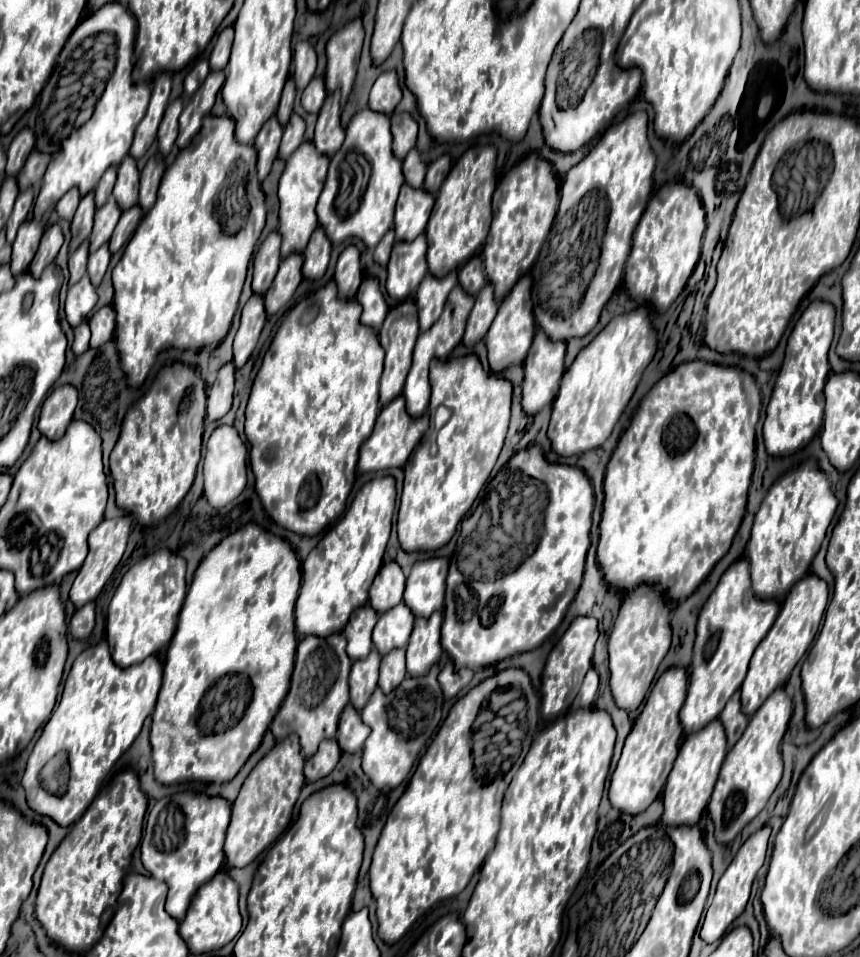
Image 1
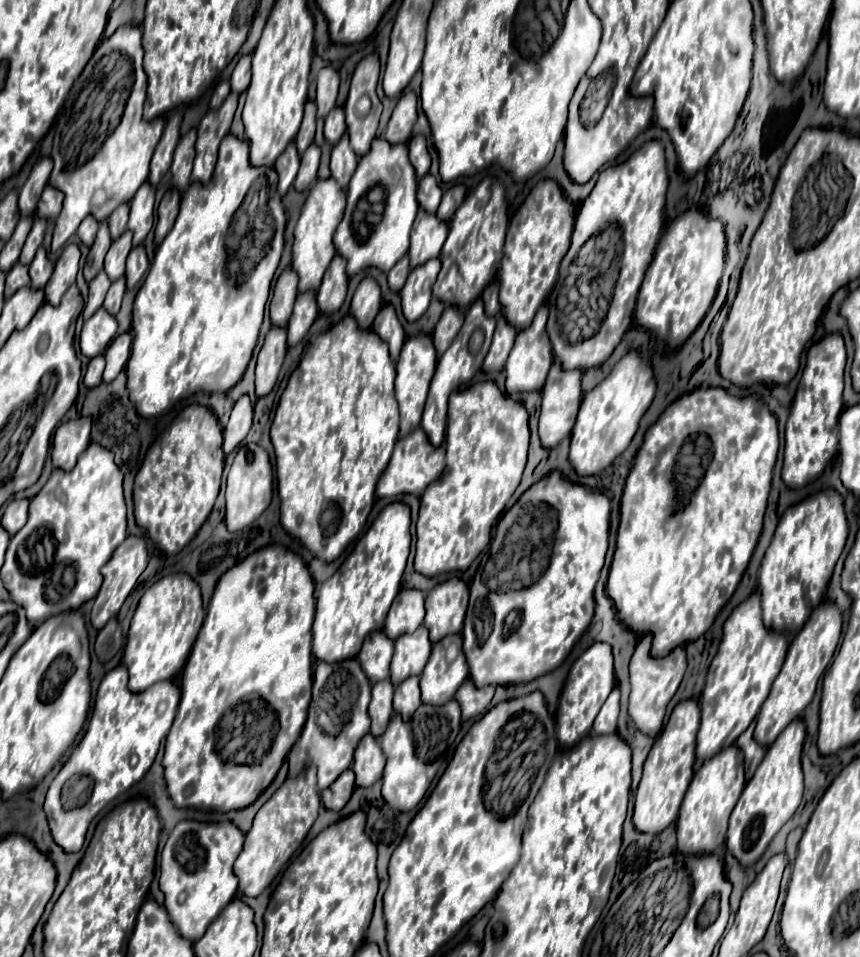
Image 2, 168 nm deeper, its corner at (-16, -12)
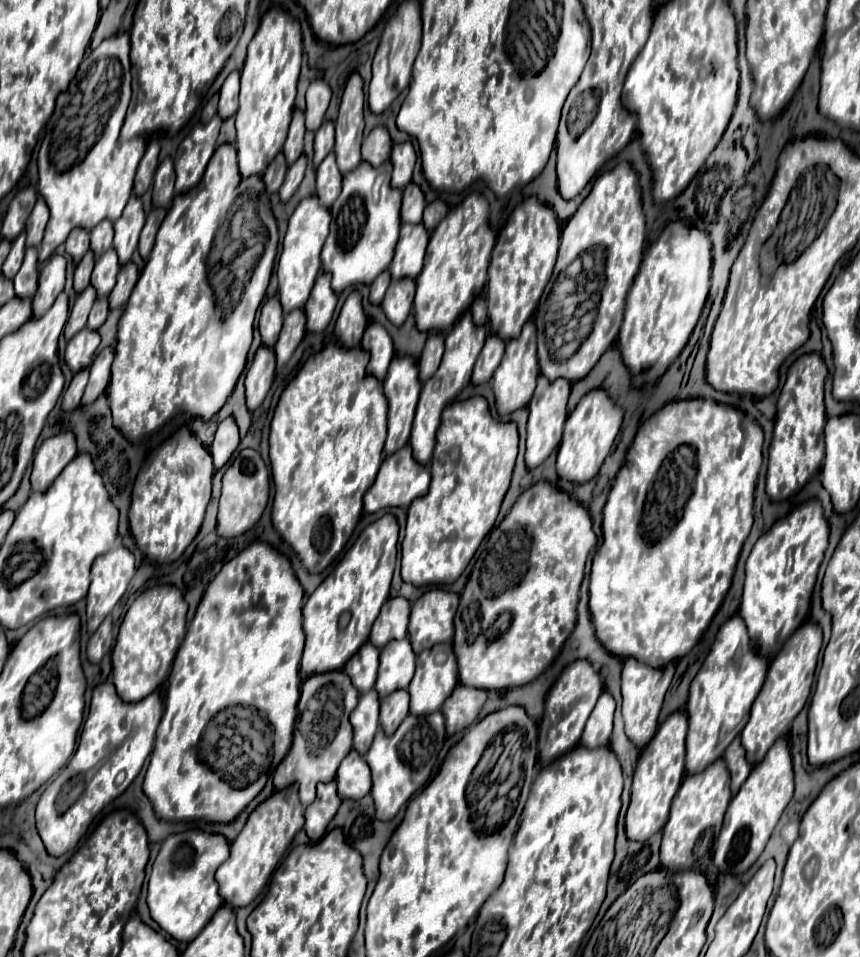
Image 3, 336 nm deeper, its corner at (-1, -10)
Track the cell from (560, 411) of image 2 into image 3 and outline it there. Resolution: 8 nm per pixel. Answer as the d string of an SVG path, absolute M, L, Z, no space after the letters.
M547 377L537 379L537 389L527 405L529 409L529 421L527 421L527 453L525 453L525 463L529 469L541 465L553 449L557 449L563 433L563 423L567 419L567 399L571 391L571 381L557 379L549 381Z

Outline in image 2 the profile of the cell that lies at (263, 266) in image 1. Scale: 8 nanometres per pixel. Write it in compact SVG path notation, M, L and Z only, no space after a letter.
M286 269L278 279L272 301L270 301L270 319L274 327L288 325L296 295L298 295L298 277L292 269Z

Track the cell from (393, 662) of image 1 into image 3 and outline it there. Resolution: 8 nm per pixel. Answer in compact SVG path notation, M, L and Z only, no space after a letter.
M397 689L381 701L381 727L385 733L393 733L397 725L409 713L409 693L405 689Z

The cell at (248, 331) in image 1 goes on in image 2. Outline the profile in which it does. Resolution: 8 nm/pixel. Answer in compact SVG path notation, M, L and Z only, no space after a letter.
M272 327L270 333L266 335L264 347L260 349L258 363L256 363L256 395L266 397L278 379L278 373L284 363L286 355L286 329Z

